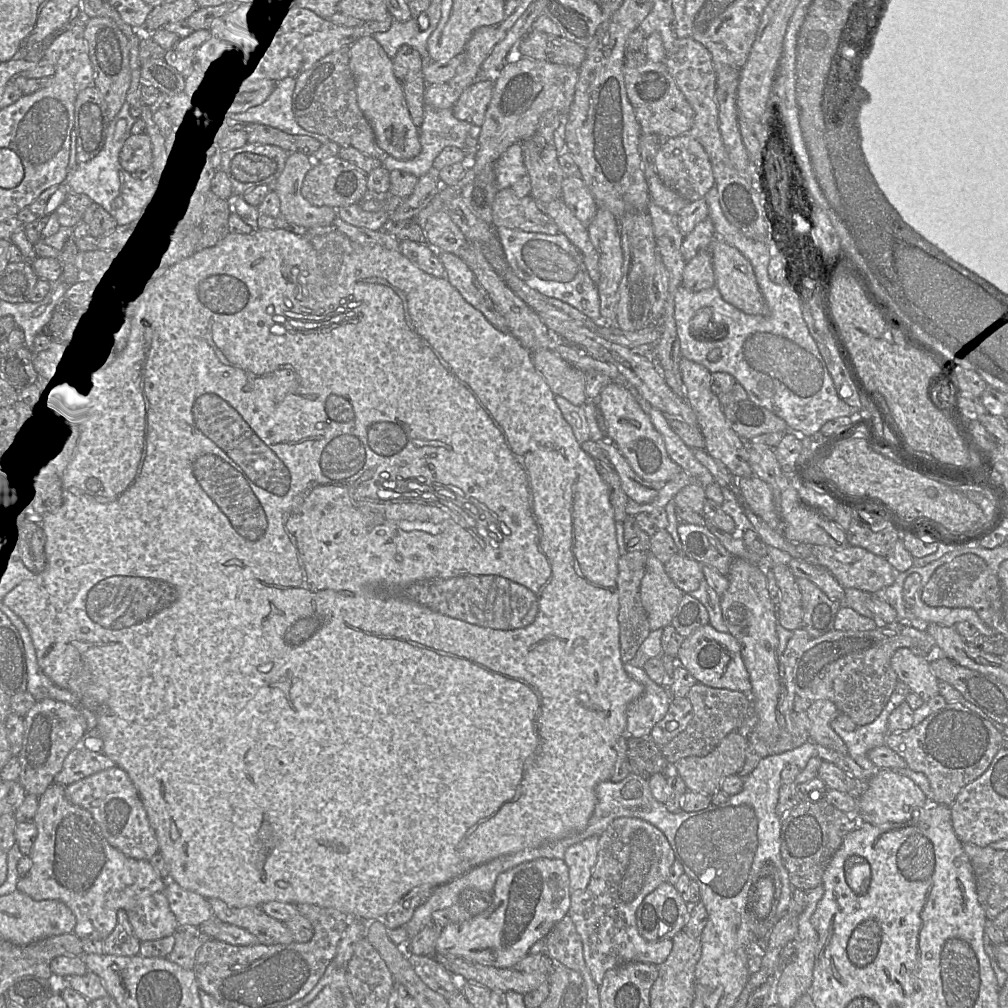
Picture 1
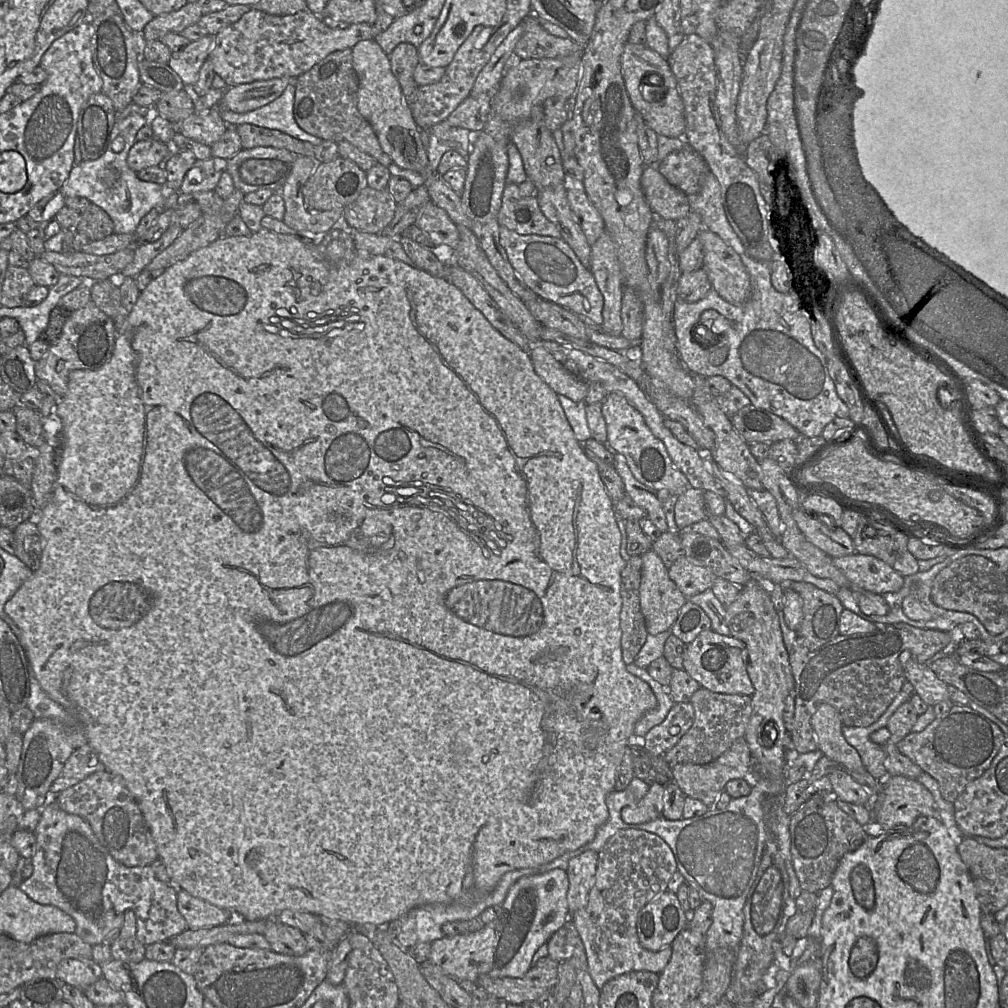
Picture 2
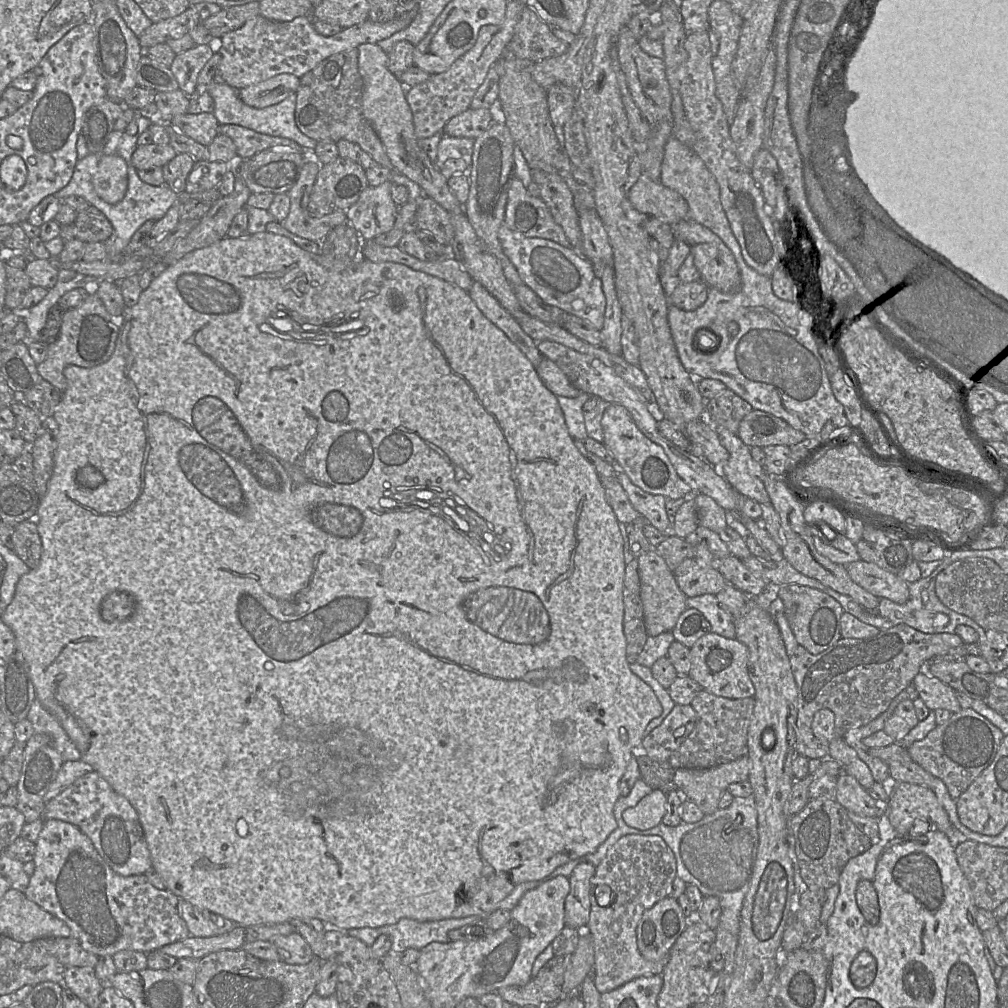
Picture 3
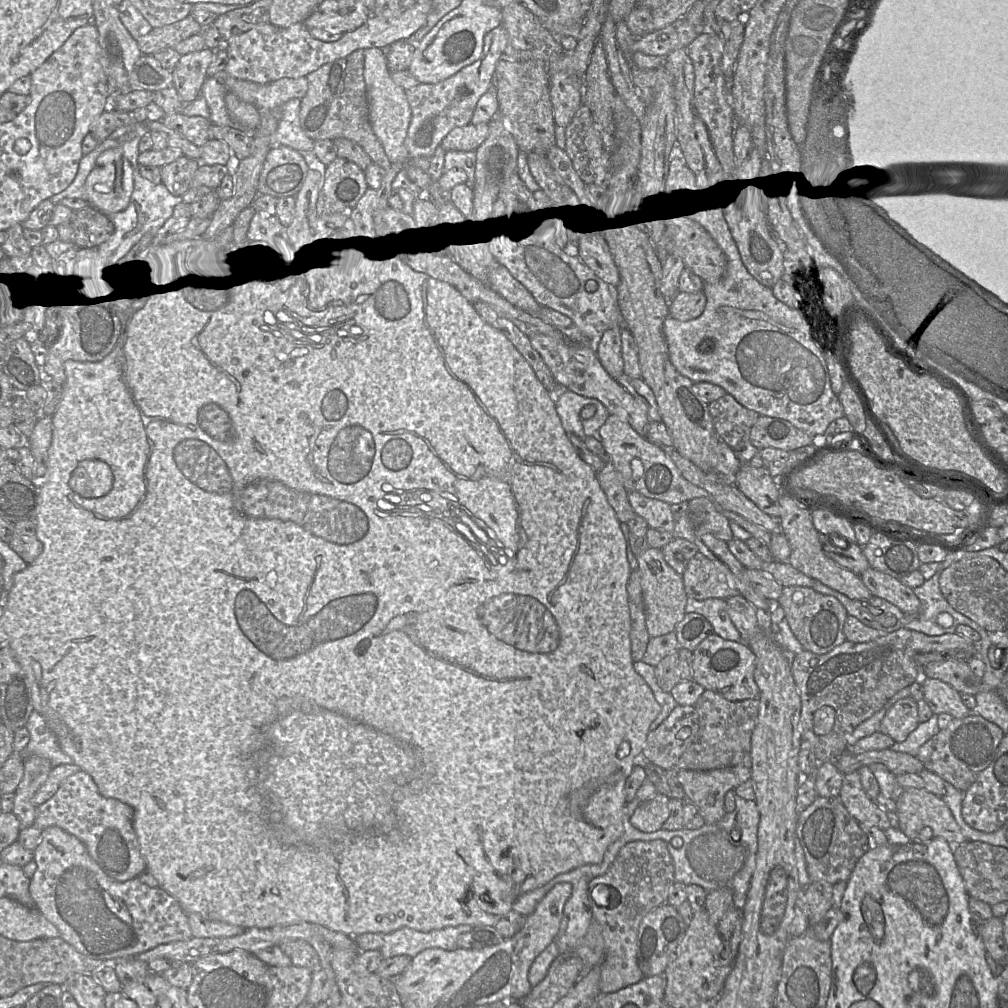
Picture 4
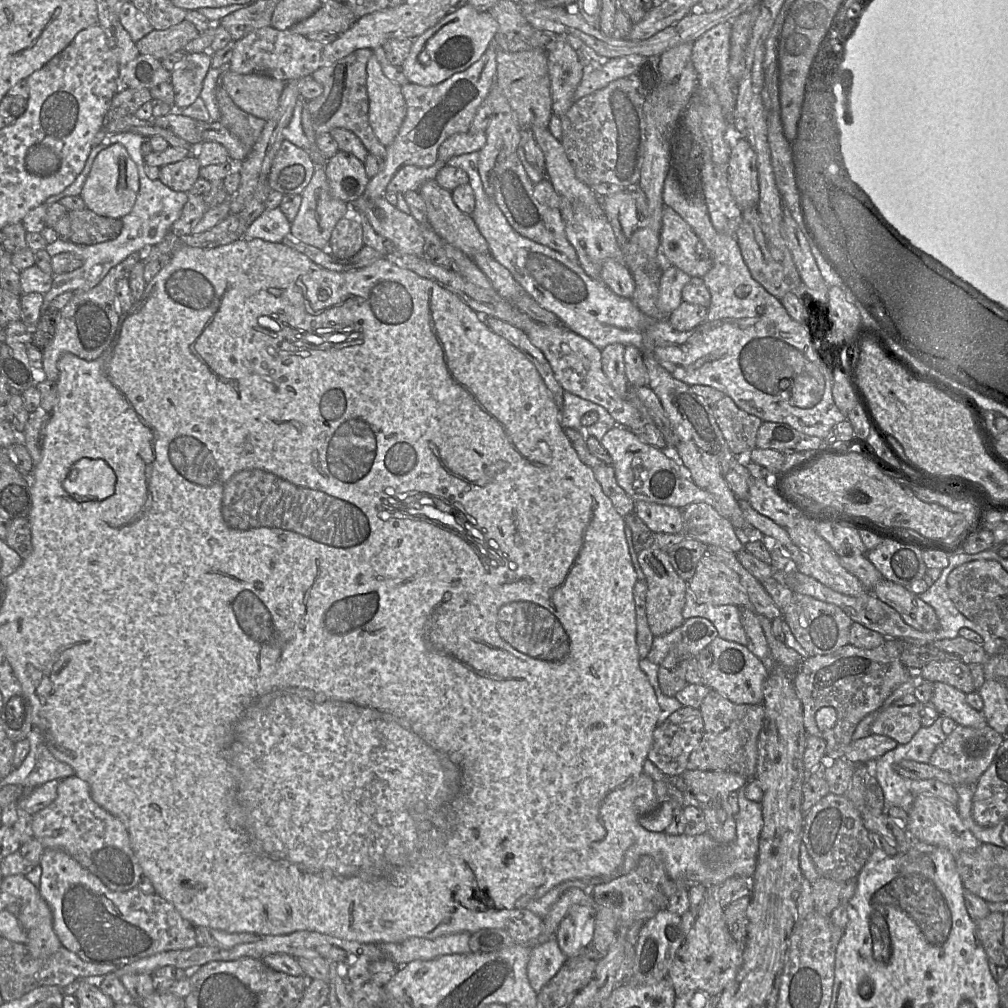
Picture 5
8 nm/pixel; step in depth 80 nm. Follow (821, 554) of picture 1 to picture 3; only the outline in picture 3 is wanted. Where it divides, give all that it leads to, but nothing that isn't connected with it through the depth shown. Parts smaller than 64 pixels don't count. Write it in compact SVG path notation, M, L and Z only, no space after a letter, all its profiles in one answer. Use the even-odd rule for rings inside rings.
M861 559L845 567L855 583L876 597L884 597L897 604L904 604L908 601L908 583L896 574Z

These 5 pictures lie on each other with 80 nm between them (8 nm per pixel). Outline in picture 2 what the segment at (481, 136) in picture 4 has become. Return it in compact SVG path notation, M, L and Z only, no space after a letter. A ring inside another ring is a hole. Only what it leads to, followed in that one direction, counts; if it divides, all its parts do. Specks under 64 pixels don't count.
M482 94L478 97L468 96L447 118L447 121L460 128L468 129L471 133L484 130L492 94Z

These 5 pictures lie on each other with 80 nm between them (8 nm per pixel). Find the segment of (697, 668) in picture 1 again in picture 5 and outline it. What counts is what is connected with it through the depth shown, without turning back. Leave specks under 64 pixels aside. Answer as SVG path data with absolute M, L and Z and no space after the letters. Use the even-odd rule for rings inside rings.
M716 637L698 655L697 663L703 685L735 704L762 704L763 686L769 668L746 646Z

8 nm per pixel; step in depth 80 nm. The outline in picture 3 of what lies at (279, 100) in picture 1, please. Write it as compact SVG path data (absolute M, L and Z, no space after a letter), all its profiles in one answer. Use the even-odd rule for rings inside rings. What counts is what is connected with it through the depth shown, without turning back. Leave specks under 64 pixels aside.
M211 82L206 89L214 101L213 114L220 125L235 124L256 132L271 136L288 138L296 142L303 151L313 151L317 141L302 133L295 122L296 94L289 95L278 104L265 108L255 108L246 105L239 97L238 90L226 83Z

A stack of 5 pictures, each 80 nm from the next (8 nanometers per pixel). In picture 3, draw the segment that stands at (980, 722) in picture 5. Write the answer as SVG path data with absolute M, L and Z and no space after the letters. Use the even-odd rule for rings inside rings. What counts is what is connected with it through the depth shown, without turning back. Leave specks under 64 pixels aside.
M920 671L914 677L913 684L930 711L946 709L956 713L962 709L955 696L955 690L926 671Z

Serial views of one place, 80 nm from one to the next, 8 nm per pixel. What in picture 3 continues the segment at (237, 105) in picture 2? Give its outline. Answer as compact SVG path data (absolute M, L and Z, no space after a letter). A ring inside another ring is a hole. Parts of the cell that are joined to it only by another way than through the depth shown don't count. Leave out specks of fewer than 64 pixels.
M283 73L271 77L265 81L247 86L238 90L240 99L248 106L255 108L265 108L278 104L286 99L291 94L296 94L296 91L300 85L300 78L292 74Z

